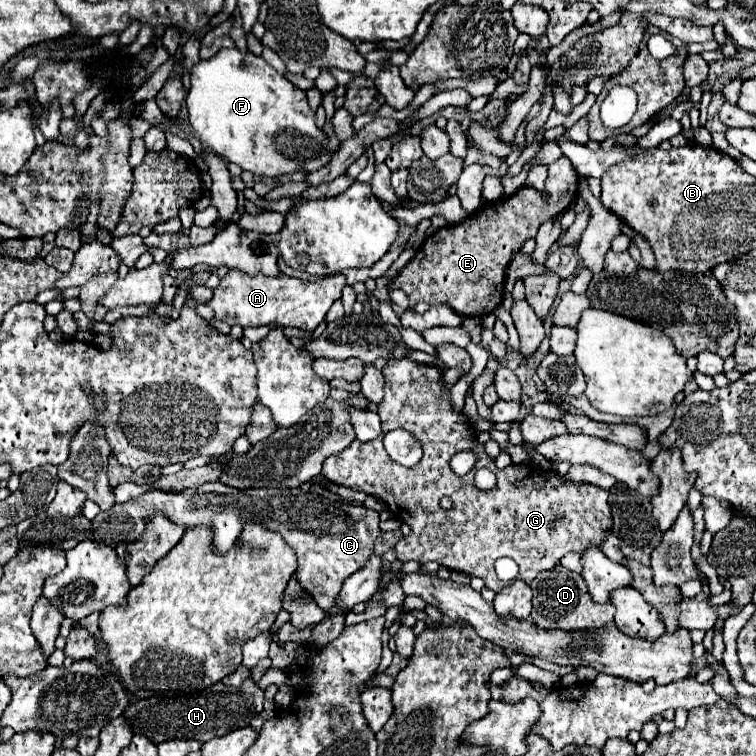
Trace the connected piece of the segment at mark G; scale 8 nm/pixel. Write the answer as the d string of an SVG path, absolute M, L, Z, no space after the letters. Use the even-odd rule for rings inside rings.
M404 357L404 359L390 359L384 365L382 373L386 379L384 399L378 405L378 415L382 419L382 431L386 433L392 429L406 429L408 433L412 433L420 441L422 451L424 451L420 463L414 467L404 467L404 465L396 463L394 459L390 459L390 455L386 453L386 449L382 445L382 437L366 441L366 443L354 439L338 455L326 457L326 461L322 465L322 475L336 485L348 487L352 491L362 491L366 495L372 495L372 497L384 501L396 519L406 521L412 527L412 535L402 537L398 541L398 545L394 547L398 559L402 559L402 561L414 559L420 563L436 561L442 567L484 579L486 587L498 593L506 585L494 573L494 561L498 557L512 557L520 567L518 579L522 579L530 585L532 579L540 571L552 569L562 559L562 555L566 555L570 551L580 553L588 545L602 543L602 533L612 525L608 491L604 491L596 485L590 485L590 483L562 483L556 473L540 471L534 463L508 465L506 469L498 469L494 465L494 459L490 459L484 453L484 445L476 441L474 429L470 427L468 419L464 415L456 415L450 411L450 391L442 389L442 383L440 383L442 371L438 371L432 365L420 365L420 363ZM464 439L468 439L466 451L476 453L478 461L470 473L460 477L452 471L450 459L454 453L464 451ZM480 467L488 467L496 473L498 483L494 489L478 491L474 487L474 473ZM442 497L448 497L452 501L452 509L448 509L448 511L440 509Z

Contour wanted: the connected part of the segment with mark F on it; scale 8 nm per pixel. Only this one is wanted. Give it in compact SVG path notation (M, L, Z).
M236 47L220 49L214 57L198 61L192 67L186 107L190 127L208 151L256 175L278 177L284 173L292 173L296 169L316 171L330 159L324 131L316 127L316 117L306 101L306 93L292 85L286 77L278 75L262 57L250 51L242 53Z

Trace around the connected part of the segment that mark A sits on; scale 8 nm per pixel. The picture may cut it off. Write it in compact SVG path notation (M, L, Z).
M230 271L220 285L214 289L212 299L206 303L214 311L214 319L242 327L298 327L298 329L316 329L330 305L340 299L342 287L346 285L346 277L336 273L320 281L300 281L294 277L278 275L278 277L264 277L264 275L244 275L240 271Z

